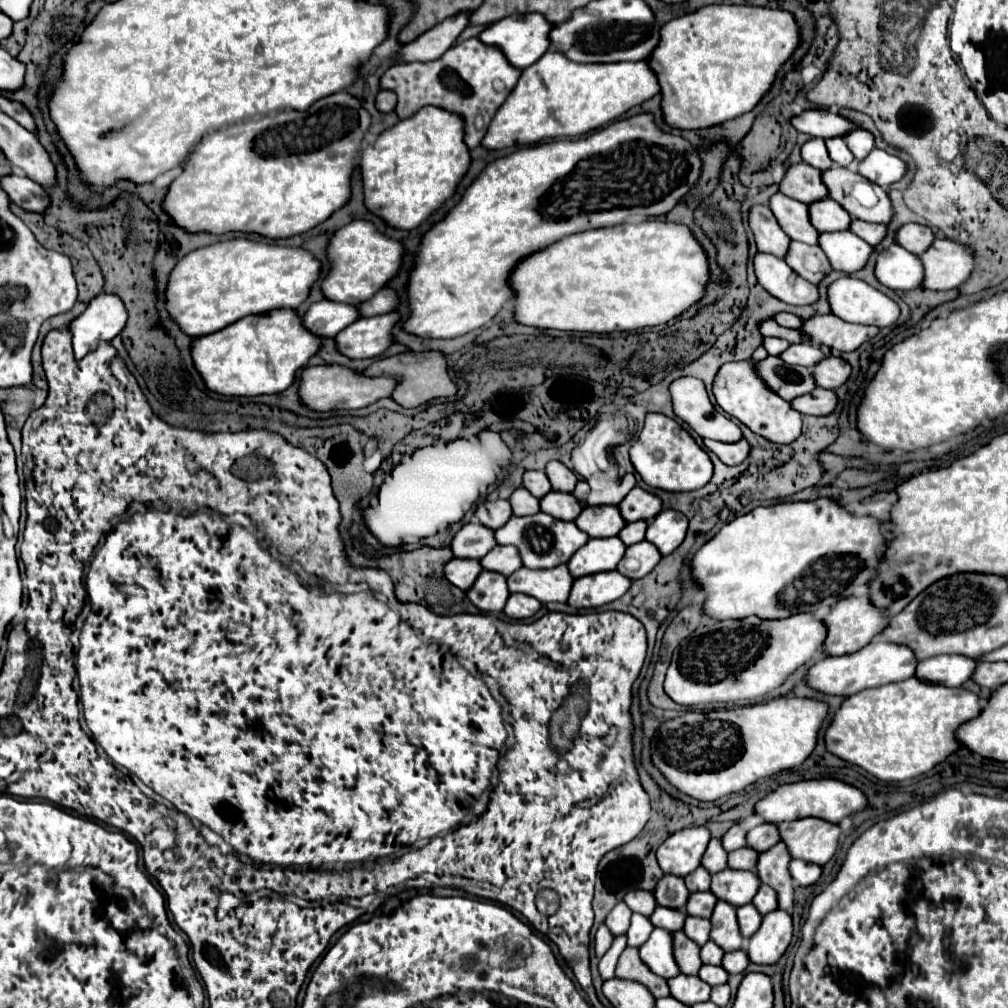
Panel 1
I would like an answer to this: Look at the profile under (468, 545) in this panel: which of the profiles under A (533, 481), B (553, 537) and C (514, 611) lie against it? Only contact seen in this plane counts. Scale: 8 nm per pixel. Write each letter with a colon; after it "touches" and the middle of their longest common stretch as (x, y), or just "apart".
A: apart
B: touches (495, 538)
C: apart

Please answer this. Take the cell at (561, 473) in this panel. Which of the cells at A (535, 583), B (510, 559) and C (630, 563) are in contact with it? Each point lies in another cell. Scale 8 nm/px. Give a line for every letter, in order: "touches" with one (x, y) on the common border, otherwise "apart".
A: apart
B: apart
C: apart

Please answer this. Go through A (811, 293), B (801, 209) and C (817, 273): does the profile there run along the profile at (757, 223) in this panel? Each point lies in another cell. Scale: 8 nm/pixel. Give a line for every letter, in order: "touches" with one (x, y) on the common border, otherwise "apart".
A: touches (771, 254)
B: touches (778, 222)
C: touches (787, 250)

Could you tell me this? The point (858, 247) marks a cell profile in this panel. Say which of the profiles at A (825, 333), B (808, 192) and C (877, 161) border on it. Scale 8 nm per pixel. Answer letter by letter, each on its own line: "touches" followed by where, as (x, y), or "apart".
A: apart
B: apart
C: apart

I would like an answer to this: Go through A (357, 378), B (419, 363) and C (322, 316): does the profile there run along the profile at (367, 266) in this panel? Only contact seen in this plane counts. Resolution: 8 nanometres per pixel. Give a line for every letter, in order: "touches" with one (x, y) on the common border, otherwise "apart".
A: apart
B: apart
C: touches (342, 301)

